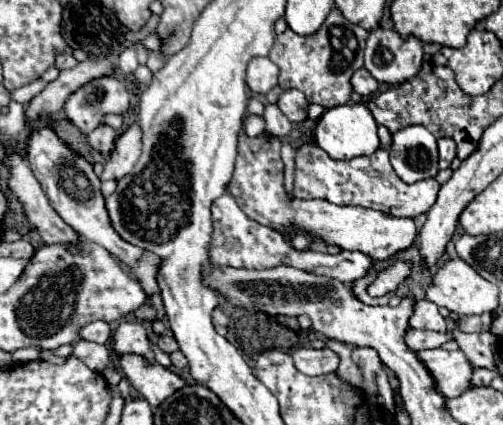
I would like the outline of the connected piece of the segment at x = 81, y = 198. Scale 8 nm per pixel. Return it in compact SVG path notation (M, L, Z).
M43 126L41 130L33 130L29 134L27 158L29 158L29 166L35 174L35 178L39 180L43 192L47 194L47 198L49 198L51 206L57 210L57 214L73 230L77 230L83 238L103 246L111 256L115 256L119 262L123 262L129 268L129 272L135 274L135 278L141 282L143 290L149 296L157 294L159 292L157 272L161 270L161 258L153 256L153 252L145 252L143 248L137 248L135 244L125 242L117 234L113 224L109 224L109 212L105 208L105 198L101 194L101 180L93 172L93 166L85 158L81 158L73 150L69 150L67 144L63 144L49 126Z

